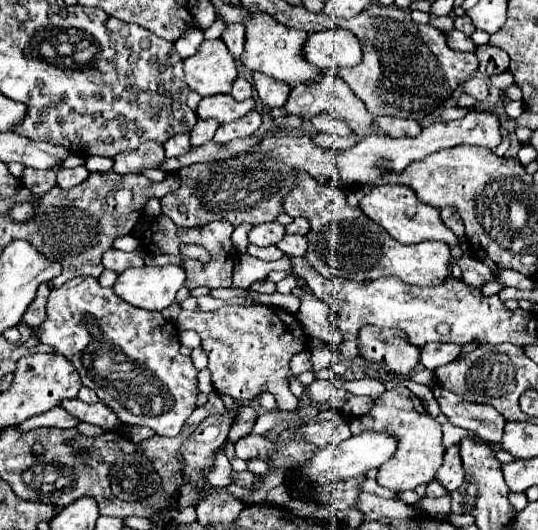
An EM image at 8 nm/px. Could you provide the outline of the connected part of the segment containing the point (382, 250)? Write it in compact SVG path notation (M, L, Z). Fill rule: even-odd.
M298 172L296 186L284 196L282 208L288 216L304 216L310 222L306 260L322 276L342 276L352 280L376 280L380 276L398 276L416 286L440 286L450 276L450 246L444 242L400 244L382 226L362 214L360 208L346 204L344 190L320 184L310 174Z

